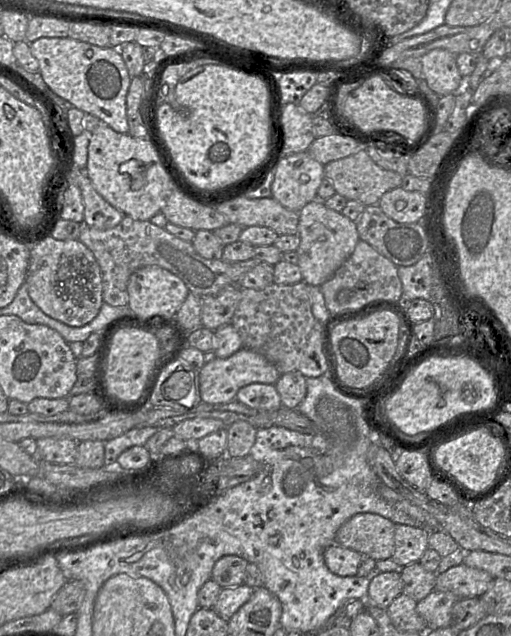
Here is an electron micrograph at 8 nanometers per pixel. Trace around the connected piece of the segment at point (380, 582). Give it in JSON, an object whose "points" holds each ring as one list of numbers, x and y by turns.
{"points":[[380,572,373,574,365,602,381,609,387,609,401,593,403,593,403,581,400,572]]}

